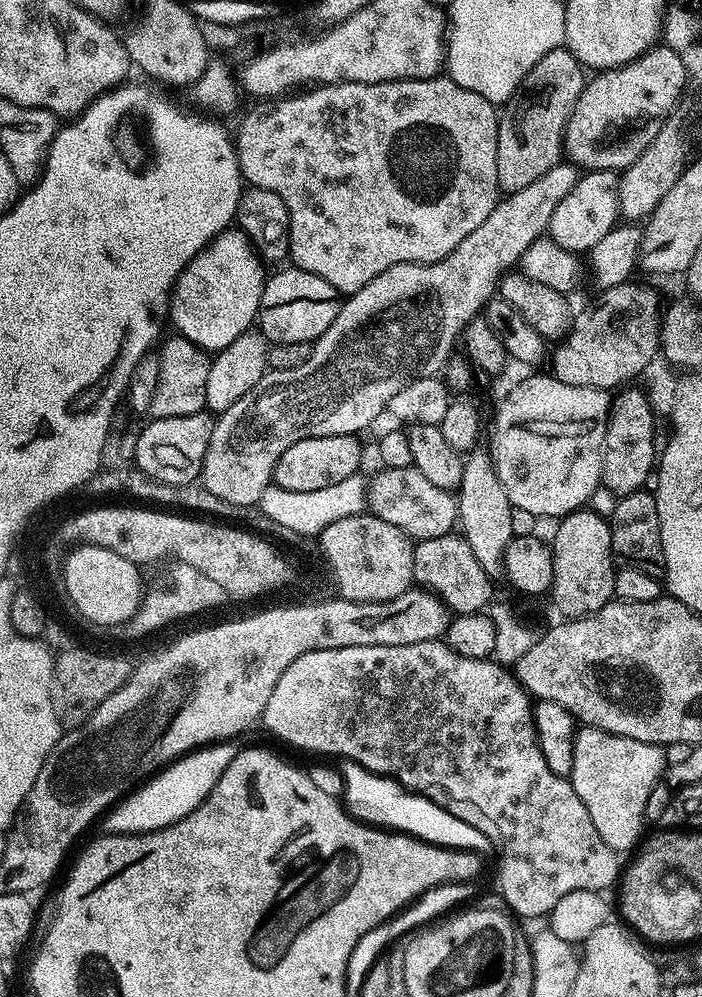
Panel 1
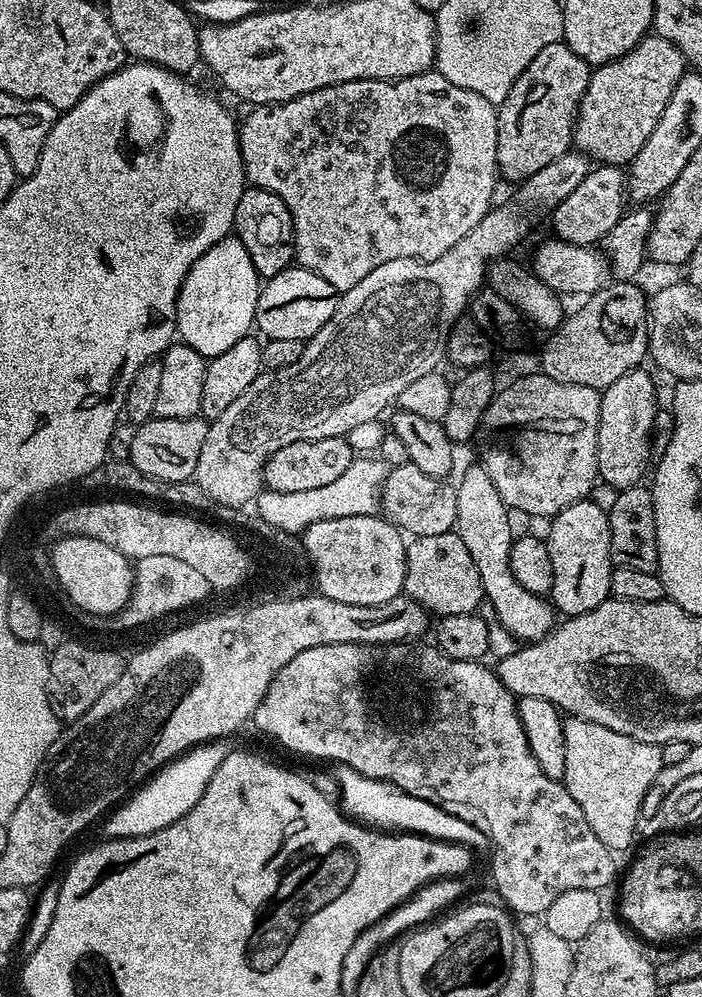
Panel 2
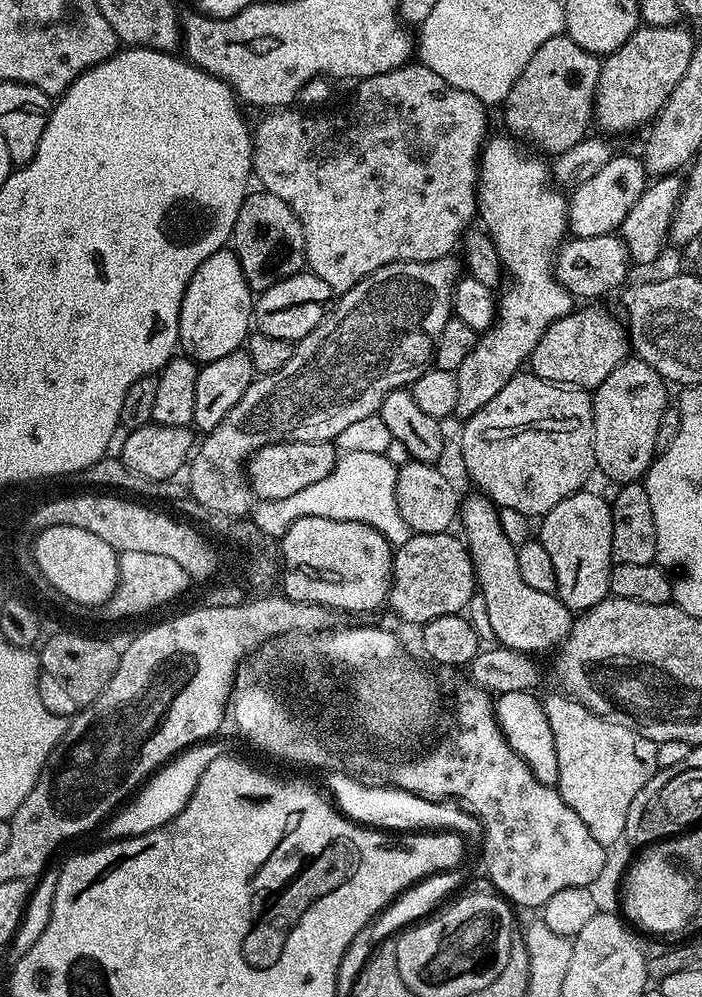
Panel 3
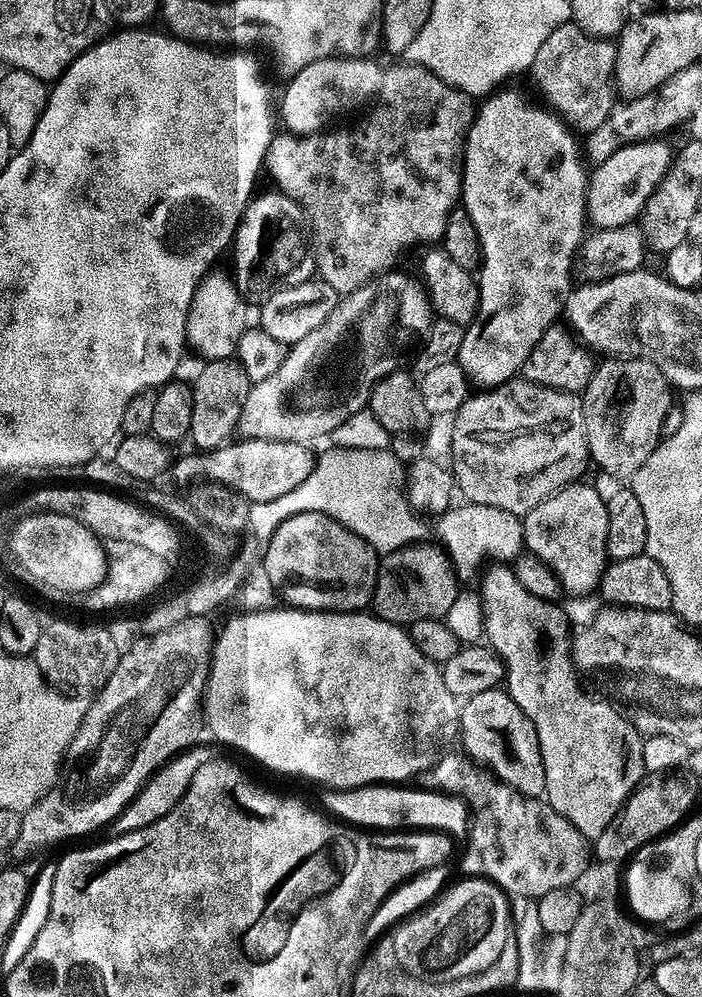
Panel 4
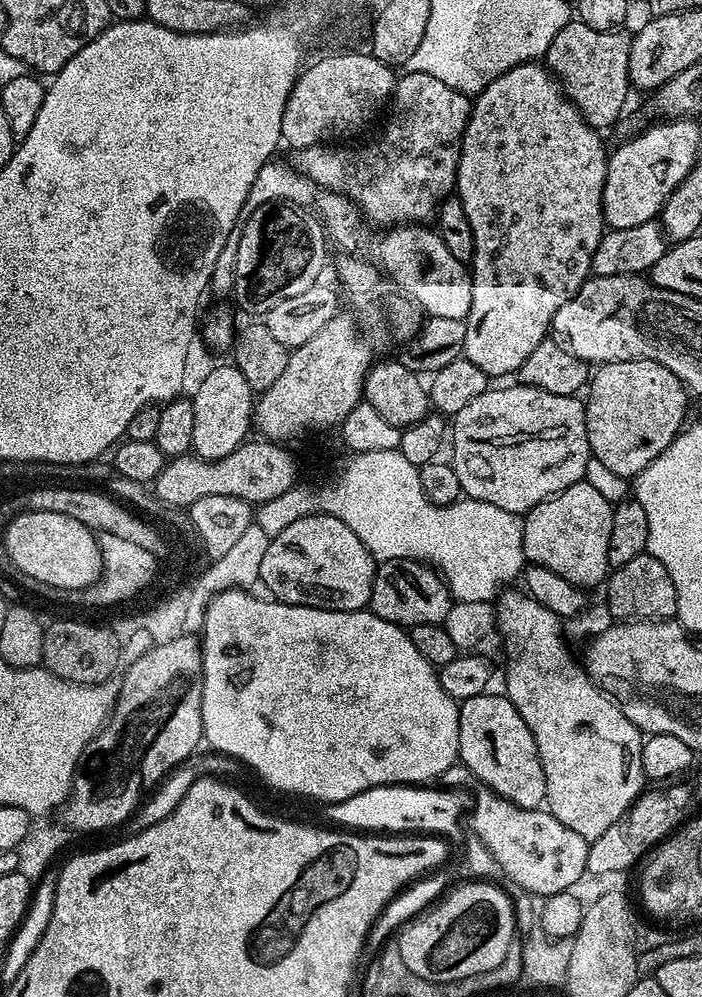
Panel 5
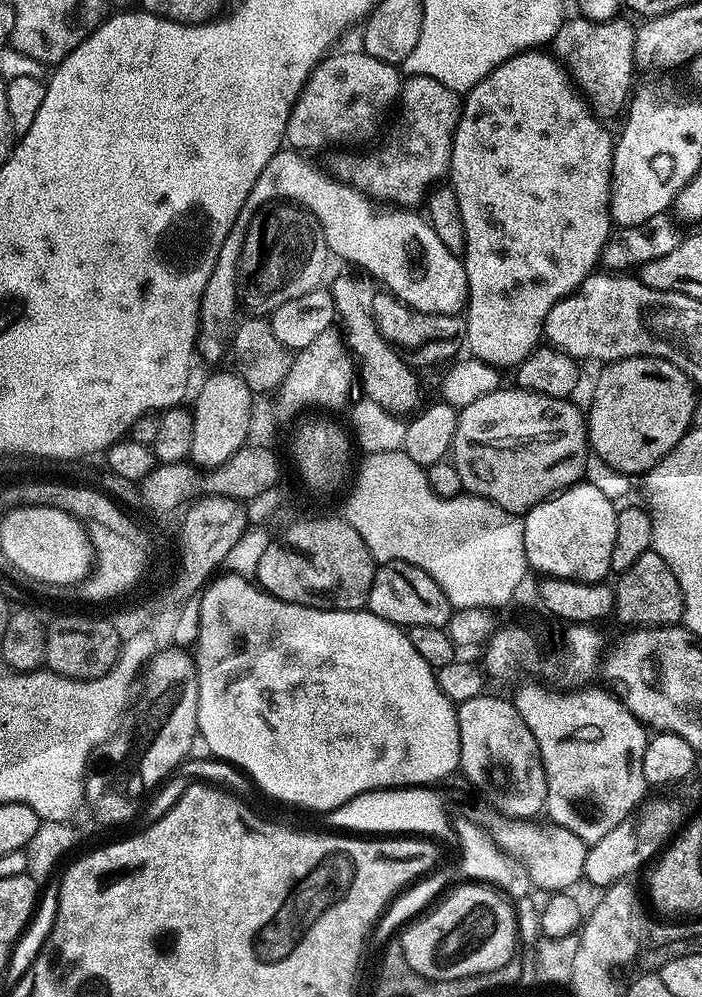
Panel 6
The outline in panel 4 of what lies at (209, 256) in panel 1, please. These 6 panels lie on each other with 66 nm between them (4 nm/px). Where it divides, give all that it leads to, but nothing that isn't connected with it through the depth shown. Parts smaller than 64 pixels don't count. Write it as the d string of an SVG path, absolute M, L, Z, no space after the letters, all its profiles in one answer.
M211 272L195 288L190 310L187 312L187 345L205 361L231 359L236 353L241 336L248 327L247 301L228 275Z

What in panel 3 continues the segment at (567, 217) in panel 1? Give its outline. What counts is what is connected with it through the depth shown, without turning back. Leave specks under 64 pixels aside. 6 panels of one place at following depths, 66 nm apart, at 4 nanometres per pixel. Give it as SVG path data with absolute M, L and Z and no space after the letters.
M613 155L612 160L606 162L606 166L602 166L602 170L598 170L598 174L594 174L594 178L589 178L587 182L577 184L571 193L568 202L569 233L571 233L573 237L581 236L582 238L613 235L613 233L619 229L620 223L626 218L626 214L630 214L630 206L634 206L634 202L638 202L638 198L644 193L645 187L646 173L644 171L643 159L641 159L639 155Z

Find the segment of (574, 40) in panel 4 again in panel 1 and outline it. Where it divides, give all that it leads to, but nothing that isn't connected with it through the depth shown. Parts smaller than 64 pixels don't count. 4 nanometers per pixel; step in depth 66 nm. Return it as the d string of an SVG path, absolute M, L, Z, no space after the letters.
M567 47L550 50L520 83L520 89L503 105L498 126L498 182L500 191L511 194L538 182L554 165L561 163L564 132L586 83L586 72Z

